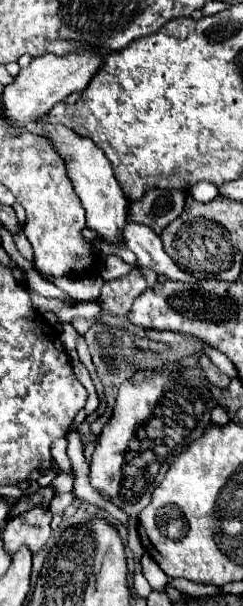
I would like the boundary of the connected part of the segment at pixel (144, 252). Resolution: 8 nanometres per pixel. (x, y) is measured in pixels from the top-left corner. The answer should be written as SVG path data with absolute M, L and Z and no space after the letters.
M125 223L125 245L137 255L139 267L149 267L157 275L165 275L169 281L195 283L191 275L181 271L169 255L163 251L159 235L153 235L149 227L141 227L139 223Z

